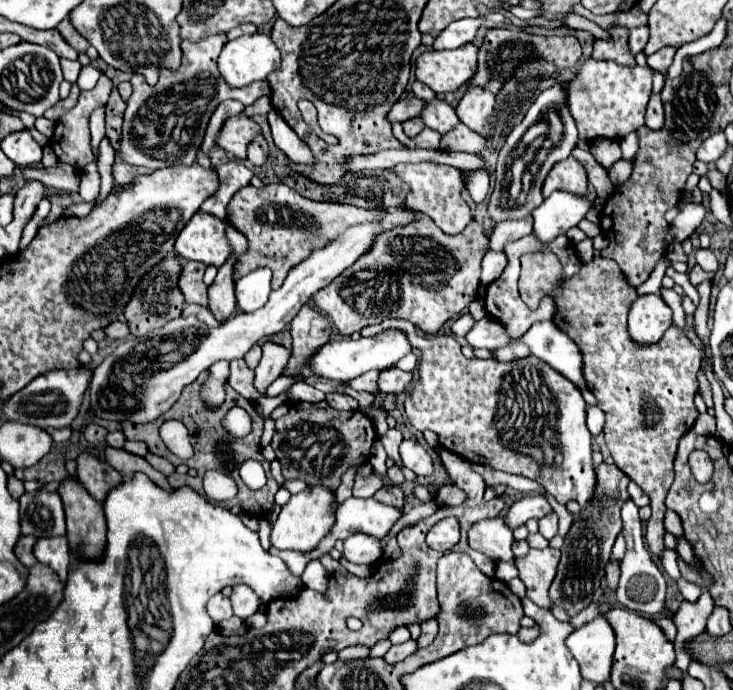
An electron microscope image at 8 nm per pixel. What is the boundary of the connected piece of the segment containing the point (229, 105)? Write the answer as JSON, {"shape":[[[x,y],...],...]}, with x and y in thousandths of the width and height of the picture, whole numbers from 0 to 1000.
{"shape":[[[306,145],[306,148],[295,157],[295,162],[292,162],[289,171],[286,171],[281,197],[278,197],[278,209],[276,209],[276,217],[278,217],[278,220],[284,220],[289,212],[295,212],[295,197],[297,197],[297,191],[300,191],[300,186],[303,186],[306,174],[314,171],[314,168],[327,165],[333,157],[336,157],[336,154],[333,154],[327,145]]]}

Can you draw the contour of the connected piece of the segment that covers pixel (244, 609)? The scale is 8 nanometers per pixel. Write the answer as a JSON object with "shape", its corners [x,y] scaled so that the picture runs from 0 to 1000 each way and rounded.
{"shape":[[[327,846],[327,849],[319,849],[317,855],[317,864],[314,864],[314,872],[317,872],[317,881],[319,881],[319,890],[330,899],[336,899],[338,893],[349,890],[352,887],[352,878],[355,878],[355,867],[344,858],[344,852],[338,852],[336,846]]]}

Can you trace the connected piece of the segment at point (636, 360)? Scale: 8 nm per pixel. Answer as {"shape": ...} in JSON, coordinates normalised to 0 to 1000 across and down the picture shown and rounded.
{"shape":[[[729,365],[729,368],[715,368],[712,377],[726,377],[715,397],[709,400],[709,426],[718,441],[723,441],[723,429],[739,432],[739,429],[753,429],[759,435],[759,455],[756,455],[756,470],[772,481],[794,510],[794,542],[799,548],[799,557],[805,568],[813,574],[813,588],[824,597],[827,614],[824,614],[824,638],[827,646],[838,664],[838,672],[859,693],[865,696],[887,722],[887,736],[889,748],[881,759],[881,786],[884,797],[903,809],[906,800],[906,722],[917,704],[920,696],[920,661],[925,649],[925,638],[944,620],[944,614],[952,606],[952,594],[947,588],[947,574],[952,565],[952,551],[950,542],[955,536],[955,504],[950,504],[936,484],[917,470],[903,493],[898,499],[887,501],[870,501],[857,490],[854,478],[854,458],[857,446],[862,438],[870,432],[868,417],[862,417],[846,388],[840,386],[838,377],[824,377],[821,371],[813,371],[808,380],[797,383],[794,391],[786,400],[769,403],[767,386],[761,374],[750,365]]]}

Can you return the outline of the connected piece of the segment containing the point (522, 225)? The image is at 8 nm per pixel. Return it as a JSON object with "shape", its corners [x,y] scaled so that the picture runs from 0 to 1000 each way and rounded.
{"shape":[[[720,310],[715,319],[682,322],[668,342],[668,362],[685,362],[690,351],[707,348],[709,342],[718,342],[723,336],[726,336],[726,310]]]}

